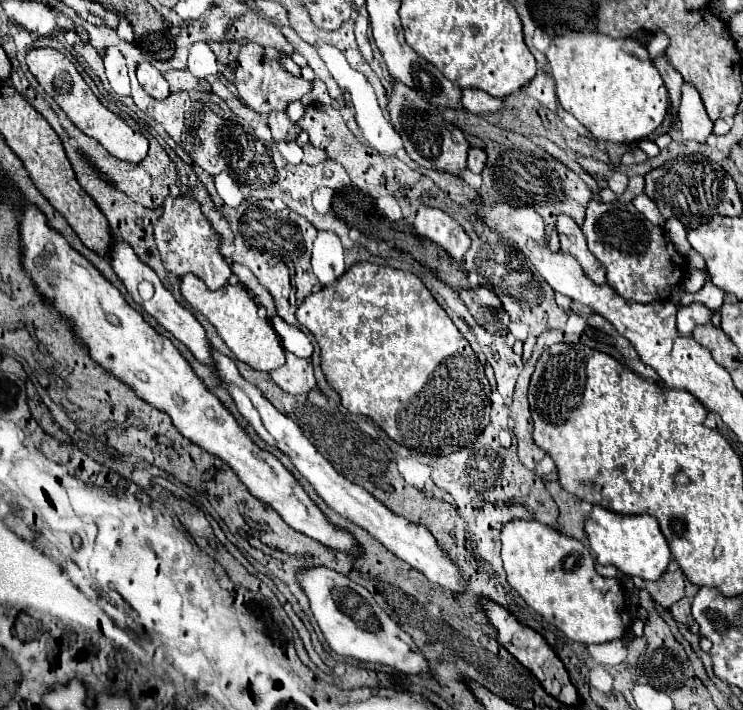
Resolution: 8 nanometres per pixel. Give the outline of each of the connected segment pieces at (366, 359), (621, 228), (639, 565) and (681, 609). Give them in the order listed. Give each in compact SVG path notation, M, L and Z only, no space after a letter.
M356 263L342 279L304 299L296 309L296 319L314 335L320 347L324 377L340 395L342 405L354 415L372 419L398 445L422 453L422 457L452 455L452 451L476 443L484 433L484 427L488 427L492 409L490 383L484 375L484 365L414 273L374 263Z
M590 201L582 233L588 241L590 253L604 265L608 285L628 301L658 301L666 297L670 285L684 277L684 265L678 261L662 227L652 225L634 205L626 205L622 201Z
M600 505L592 507L592 513L584 521L584 531L592 551L600 565L612 565L618 571L656 581L670 563L668 543L658 527L658 521L650 515L620 515Z
M680 599L676 601L672 607L670 607L670 613L672 617L678 621L678 623L684 623L684 625L690 625L692 623L692 615L690 615L690 599Z

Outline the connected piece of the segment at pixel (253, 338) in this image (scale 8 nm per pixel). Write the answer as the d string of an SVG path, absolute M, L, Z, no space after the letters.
M188 273L182 277L180 285L182 297L190 303L192 309L202 313L218 331L218 335L224 339L224 343L232 349L232 353L244 361L246 365L258 369L258 371L272 371L284 363L284 349L280 347L280 339L270 325L268 319L262 319L258 315L258 305L250 297L250 293L238 283L238 285L224 285L218 291L208 289L196 275Z

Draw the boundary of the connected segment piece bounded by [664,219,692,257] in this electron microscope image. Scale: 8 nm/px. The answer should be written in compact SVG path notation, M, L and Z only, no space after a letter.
M672 219L672 221L666 221L666 225L664 225L664 231L668 233L668 237L670 237L670 241L674 243L674 247L684 255L684 257L688 257L688 253L690 253L690 243L688 243L688 239L686 239L686 229L684 229L684 225L678 221L678 219Z

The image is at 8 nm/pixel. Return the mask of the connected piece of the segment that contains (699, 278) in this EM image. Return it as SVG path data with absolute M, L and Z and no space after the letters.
M692 267L684 277L684 289L690 291L690 293L698 293L702 289L702 285L704 285L704 279L706 279L706 275Z

